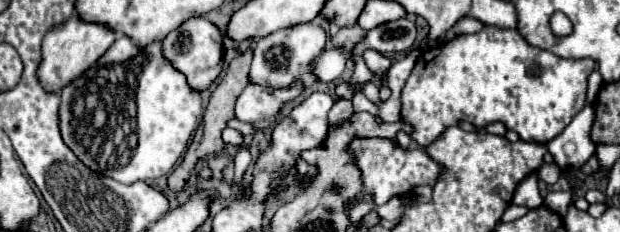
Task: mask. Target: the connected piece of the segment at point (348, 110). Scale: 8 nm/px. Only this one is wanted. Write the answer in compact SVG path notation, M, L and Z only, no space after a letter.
M339 99L335 103L335 107L331 109L331 113L329 113L329 123L333 125L341 119L349 119L349 115L353 115L353 103L347 101L347 99Z

